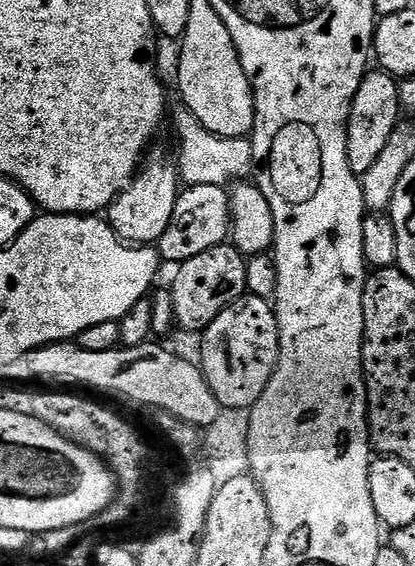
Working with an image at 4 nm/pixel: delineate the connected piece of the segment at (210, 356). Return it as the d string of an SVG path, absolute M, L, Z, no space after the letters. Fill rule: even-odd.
M246 296L231 304L200 335L199 365L222 408L250 411L263 396L281 355L277 311L264 298Z

